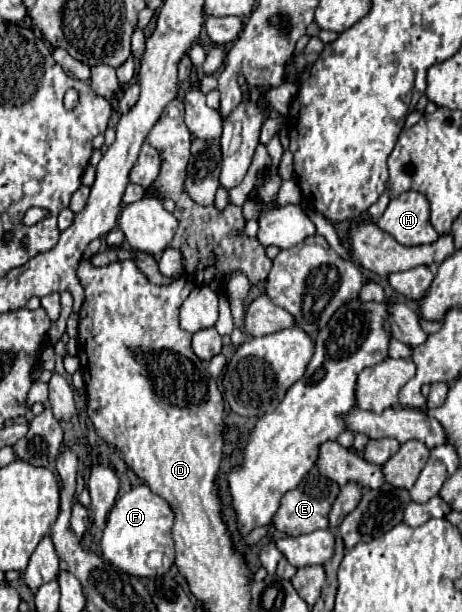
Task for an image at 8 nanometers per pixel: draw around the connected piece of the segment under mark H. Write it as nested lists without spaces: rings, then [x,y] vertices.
[[[417,191],[391,199],[377,225],[401,245],[433,243],[439,237],[429,221],[429,203]]]

